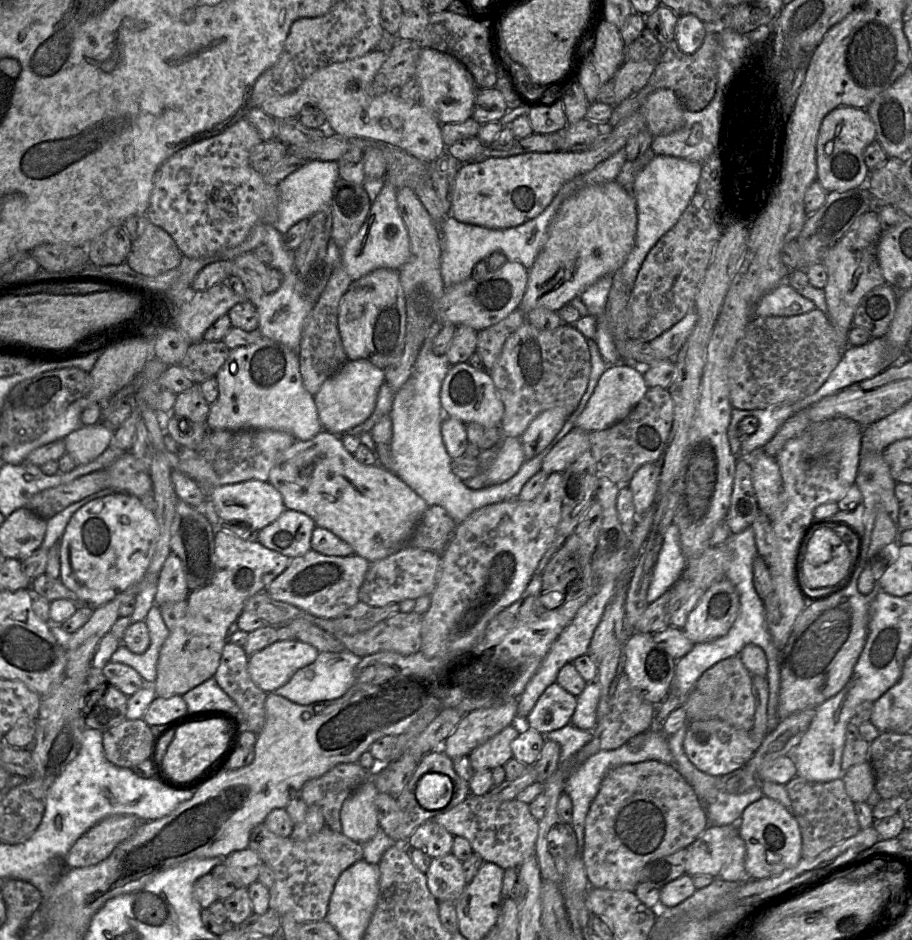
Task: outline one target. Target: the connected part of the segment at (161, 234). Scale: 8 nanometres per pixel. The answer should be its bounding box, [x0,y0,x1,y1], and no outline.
[126,223,182,277]

